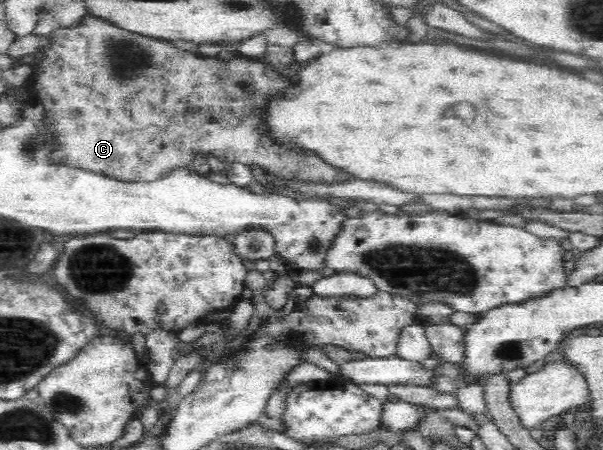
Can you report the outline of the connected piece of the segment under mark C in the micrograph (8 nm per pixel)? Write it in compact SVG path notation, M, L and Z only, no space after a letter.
M86 16L83 17L78 27L72 29L60 28L50 36L52 37L52 45L43 51L44 59L38 66L34 67L35 74L31 83L35 83L35 89L37 89L37 95L41 103L44 103L49 108L49 123L52 123L53 131L56 131L57 135L60 136L61 149L57 151L57 159L64 164L112 176L116 179L150 181L159 179L166 172L170 172L171 168L179 166L191 167L196 153L203 156L206 153L212 153L213 156L220 160L244 163L248 166L258 165L262 170L268 170L286 178L308 181L342 181L348 179L347 175L339 174L332 167L326 167L326 163L323 163L320 159L310 159L305 155L287 154L286 150L278 149L278 146L272 146L270 142L263 141L262 137L259 137L258 130L254 130L255 112L266 102L268 95L271 95L272 92L282 91L289 84L286 79L282 79L278 72L268 69L266 64L262 62L256 62L246 57L236 57L230 59L230 61L220 61L218 56L198 57L198 55L194 55L188 50L177 48L174 42L135 34L112 26L108 22L99 21L98 18Z

